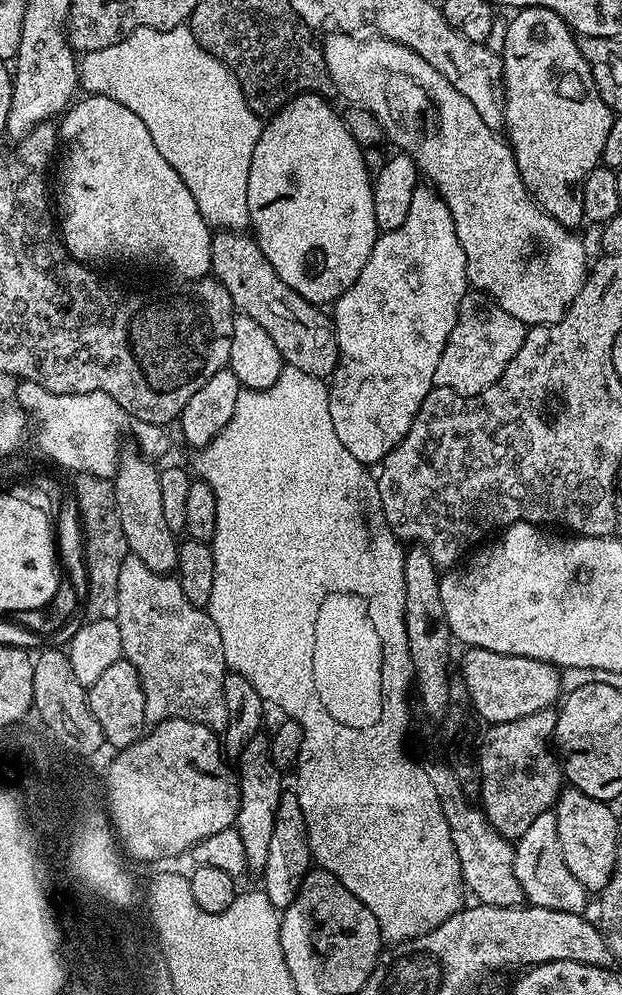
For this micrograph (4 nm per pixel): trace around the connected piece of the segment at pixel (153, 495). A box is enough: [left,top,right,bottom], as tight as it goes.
[112,451,178,573]

